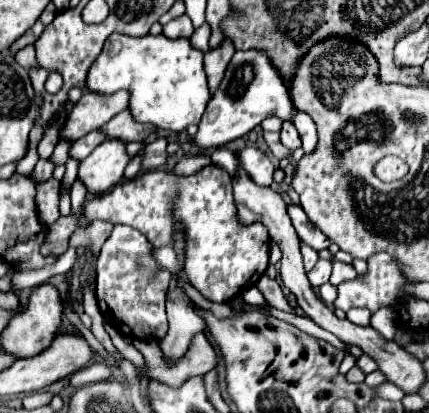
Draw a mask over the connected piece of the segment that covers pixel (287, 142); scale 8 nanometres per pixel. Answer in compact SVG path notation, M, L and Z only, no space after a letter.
M284 122L282 132L280 132L280 138L282 138L282 144L284 144L286 148L290 148L290 150L296 150L296 148L302 146L300 136L298 136L298 130L294 128L292 122Z

